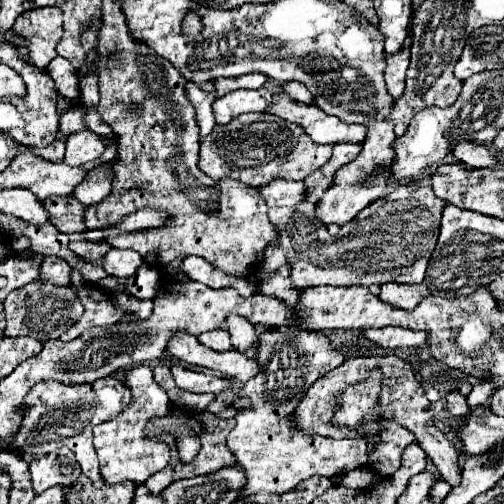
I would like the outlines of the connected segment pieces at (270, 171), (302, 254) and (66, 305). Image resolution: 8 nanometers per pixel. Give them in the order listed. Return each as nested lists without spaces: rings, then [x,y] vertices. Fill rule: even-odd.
[[[242,114],[226,126],[216,126],[208,138],[200,140],[198,168],[214,180],[224,176],[236,178],[246,186],[268,186],[272,178],[304,180],[310,172],[326,164],[332,156],[332,146],[308,140],[308,134],[294,122],[284,122],[274,114]]]
[[[400,184],[388,196],[372,202],[364,212],[360,212],[352,222],[344,224],[340,232],[348,232],[344,236],[330,236],[326,226],[320,224],[314,216],[314,204],[304,200],[292,208],[270,208],[268,218],[280,232],[280,244],[276,248],[266,250],[266,258],[258,270],[258,282],[268,282],[280,270],[280,266],[290,264],[290,280],[296,290],[304,290],[310,286],[372,286],[372,284],[386,284],[386,282],[400,282],[400,284],[418,284],[424,280],[424,272],[428,260],[434,252],[438,232],[440,232],[440,212],[444,202],[434,196],[432,186],[424,184]]]
[[[34,280],[22,288],[12,290],[4,300],[6,310],[6,336],[32,336],[42,344],[48,340],[56,340],[68,326],[72,326],[84,312],[76,294],[70,288],[52,286],[40,280]]]

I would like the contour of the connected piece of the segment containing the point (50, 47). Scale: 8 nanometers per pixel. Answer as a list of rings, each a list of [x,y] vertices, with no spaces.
[[[54,6],[28,10],[16,18],[14,32],[28,40],[30,64],[46,68],[56,58],[56,44],[62,38],[62,14]]]

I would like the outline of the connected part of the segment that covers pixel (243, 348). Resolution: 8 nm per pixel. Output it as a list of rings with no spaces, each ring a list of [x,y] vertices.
[[[230,314],[228,320],[226,320],[226,330],[230,332],[232,336],[232,348],[234,350],[240,350],[240,352],[248,352],[250,348],[254,348],[256,344],[256,328],[244,320],[242,316],[236,316],[236,314]]]

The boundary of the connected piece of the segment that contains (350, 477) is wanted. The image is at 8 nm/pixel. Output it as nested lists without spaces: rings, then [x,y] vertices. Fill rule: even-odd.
[[[360,468],[360,470],[352,470],[352,472],[344,474],[338,484],[344,488],[352,488],[352,490],[364,490],[368,486],[368,482],[370,482],[370,474],[364,468]]]

